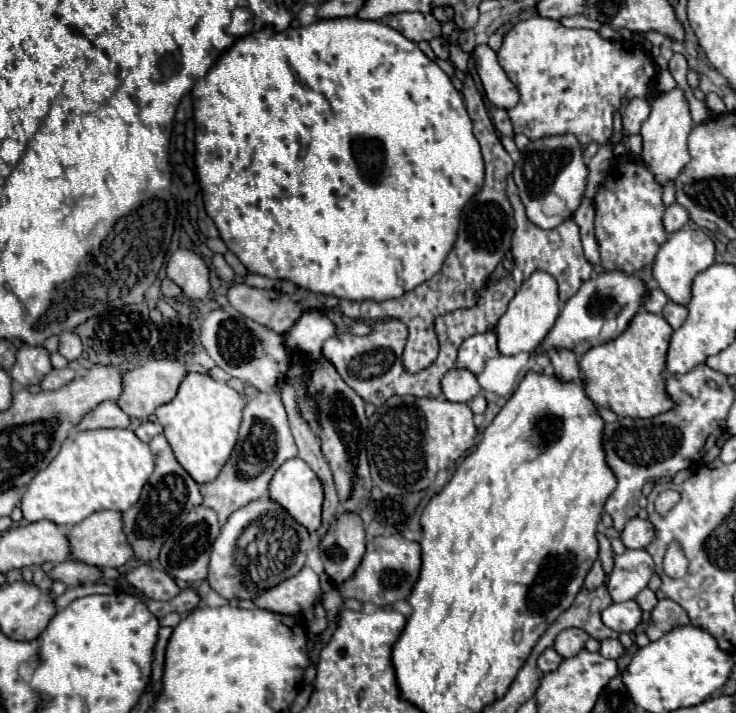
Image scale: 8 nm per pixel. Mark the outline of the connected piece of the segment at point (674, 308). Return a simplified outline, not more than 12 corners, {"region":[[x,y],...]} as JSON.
{"region":[[667,302],[661,316],[677,330],[687,318],[687,308]]}

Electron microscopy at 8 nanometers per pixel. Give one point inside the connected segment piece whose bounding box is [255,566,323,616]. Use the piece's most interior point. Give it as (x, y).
(294, 597)

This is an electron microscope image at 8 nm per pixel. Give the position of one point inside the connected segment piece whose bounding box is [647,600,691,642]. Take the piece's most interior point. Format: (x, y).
(666, 615)

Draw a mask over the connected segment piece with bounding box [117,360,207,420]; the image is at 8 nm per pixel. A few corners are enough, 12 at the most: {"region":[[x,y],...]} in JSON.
{"region":[[149,360],[123,370],[119,408],[147,420],[197,364]]}

